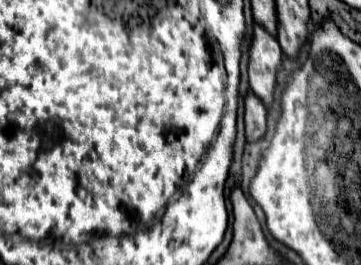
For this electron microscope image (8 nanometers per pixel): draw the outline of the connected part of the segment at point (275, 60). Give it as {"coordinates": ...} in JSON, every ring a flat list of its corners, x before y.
{"coordinates":[[254,23,252,45,248,51,248,77,252,91,268,107,276,85,276,69,282,63,282,49,262,25]]}

